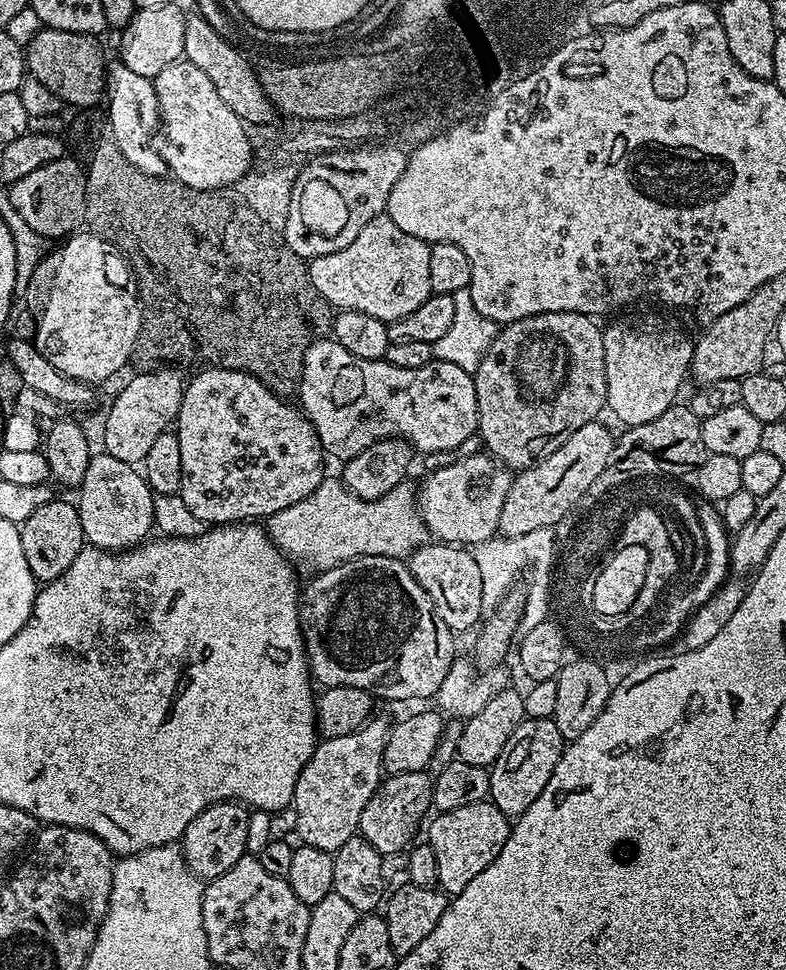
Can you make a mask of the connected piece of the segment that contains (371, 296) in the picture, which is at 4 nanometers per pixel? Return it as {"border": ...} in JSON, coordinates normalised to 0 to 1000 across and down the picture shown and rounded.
{"border":[[[492,221],[476,224],[445,249],[445,254],[417,258],[413,264],[402,264],[392,272],[392,281],[399,291],[402,301],[417,310],[424,319],[444,322],[455,320],[461,324],[471,324],[471,328],[481,328],[490,332],[510,330],[519,324],[527,324],[545,305],[551,304],[547,295],[547,253],[542,247],[533,247],[517,237],[506,237]]]}

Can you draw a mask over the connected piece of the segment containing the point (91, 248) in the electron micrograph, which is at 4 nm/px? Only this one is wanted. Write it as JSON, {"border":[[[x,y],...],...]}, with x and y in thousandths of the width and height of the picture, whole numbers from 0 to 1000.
{"border":[[[106,238],[88,242],[83,246],[88,247],[78,256],[71,254],[61,260],[38,286],[33,300],[41,326],[46,329],[43,354],[53,369],[59,369],[64,377],[79,381],[79,386],[89,390],[127,398],[131,392],[137,392],[146,384],[155,382],[158,374],[167,367],[169,370],[173,349],[178,343],[179,325],[174,306],[169,302],[167,305],[160,298],[151,297],[132,277],[132,246],[116,238]]]}

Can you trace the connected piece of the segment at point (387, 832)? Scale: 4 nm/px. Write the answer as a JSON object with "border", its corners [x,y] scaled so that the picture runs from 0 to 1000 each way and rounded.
{"border":[[[543,795],[490,799],[485,803],[471,827],[466,827],[466,835],[461,835],[455,855],[457,861],[471,868],[471,872],[476,872],[483,882],[497,885],[509,877],[513,879],[531,865],[529,857],[533,856],[534,848],[537,854],[550,833],[550,806],[551,801]]]}

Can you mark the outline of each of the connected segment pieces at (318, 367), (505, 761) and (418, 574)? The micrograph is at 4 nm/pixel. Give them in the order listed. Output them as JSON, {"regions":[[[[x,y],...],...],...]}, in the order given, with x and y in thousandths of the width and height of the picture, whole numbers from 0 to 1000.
{"regions":[[[[422,348],[402,349],[388,361],[387,380],[379,391],[380,410],[387,428],[407,452],[408,462],[419,471],[429,470],[433,476],[461,468],[461,464],[476,460],[476,456],[503,449],[519,455],[534,468],[580,466],[594,453],[607,448],[611,440],[602,385],[588,381],[578,373],[553,369],[542,377],[532,377],[532,381],[517,381],[491,370],[455,369],[455,365],[445,365],[440,357]]],[[[668,740],[659,748],[659,753],[654,753],[654,757],[649,757],[649,765],[644,765],[639,777],[634,777],[634,781],[621,797],[623,827],[628,831],[634,831],[634,835],[639,835],[639,839],[648,843],[660,843],[665,837],[674,835],[674,831],[679,831],[679,823],[684,823],[684,819],[690,819],[690,814],[695,814],[695,806],[700,806],[700,798],[705,798],[705,790],[710,790],[710,781],[718,776],[719,770],[720,765],[705,743]]],[[[543,559],[518,574],[517,580],[527,592],[532,604],[537,604],[542,612],[547,612],[557,629],[557,637],[567,641],[567,645],[576,654],[595,652],[612,642],[618,631],[613,625],[613,591],[608,589],[608,579],[603,579],[601,570],[594,564],[584,561]]]]}

